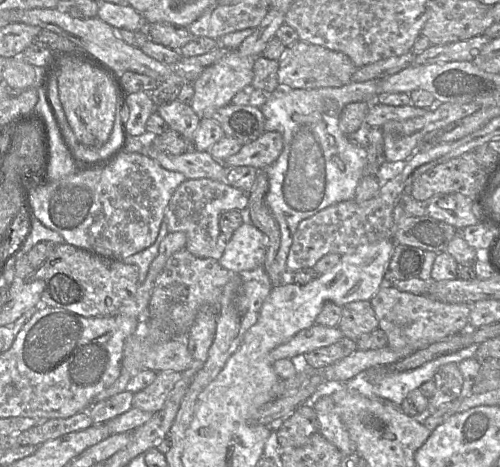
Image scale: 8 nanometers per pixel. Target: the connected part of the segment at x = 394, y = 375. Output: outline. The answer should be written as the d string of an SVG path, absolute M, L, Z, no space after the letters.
M472 344L458 352L437 357L415 369L404 372L391 371L374 385L367 381L365 372L358 373L357 377L345 384L367 397L386 399L399 406L409 392L419 389L428 381L434 380L434 375L441 366L449 363L459 364L465 359L473 358L477 350L478 345Z

